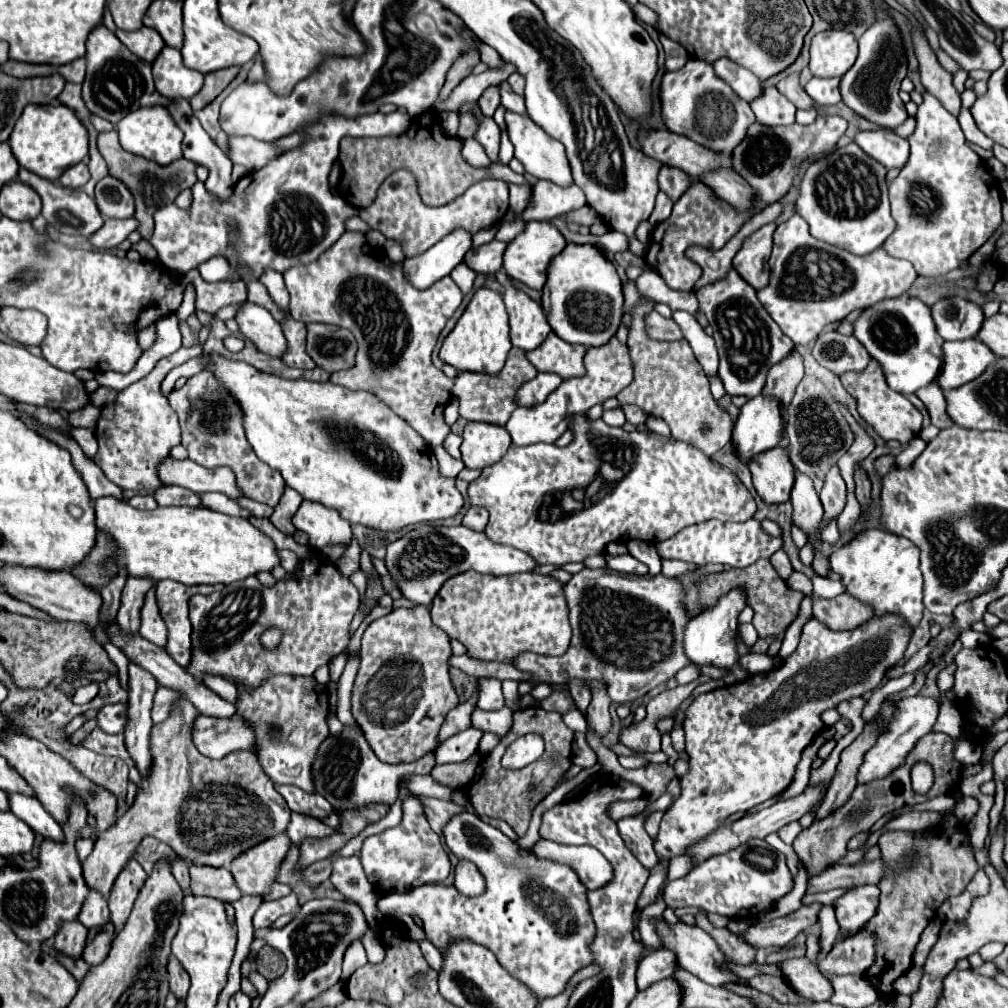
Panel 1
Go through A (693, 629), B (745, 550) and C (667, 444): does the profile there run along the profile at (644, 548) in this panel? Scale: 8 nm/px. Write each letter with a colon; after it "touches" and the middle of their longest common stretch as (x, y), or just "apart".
A: apart
B: touches (657, 552)
C: touches (640, 540)

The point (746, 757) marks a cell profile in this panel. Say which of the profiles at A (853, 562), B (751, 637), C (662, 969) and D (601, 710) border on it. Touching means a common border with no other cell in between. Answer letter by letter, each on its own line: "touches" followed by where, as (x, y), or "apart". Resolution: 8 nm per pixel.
A: touches (896, 616)
B: apart
C: apart
D: apart

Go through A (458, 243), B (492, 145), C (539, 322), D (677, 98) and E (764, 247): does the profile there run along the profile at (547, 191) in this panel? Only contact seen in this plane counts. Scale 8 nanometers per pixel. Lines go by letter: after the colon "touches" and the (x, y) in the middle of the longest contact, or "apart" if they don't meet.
A: apart
B: apart
C: apart
D: apart
E: apart

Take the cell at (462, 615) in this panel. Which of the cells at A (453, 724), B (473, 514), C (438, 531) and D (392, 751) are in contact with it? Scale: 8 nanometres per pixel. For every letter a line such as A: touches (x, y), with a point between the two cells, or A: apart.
A: apart
B: apart
C: touches (480, 573)
D: touches (437, 625)

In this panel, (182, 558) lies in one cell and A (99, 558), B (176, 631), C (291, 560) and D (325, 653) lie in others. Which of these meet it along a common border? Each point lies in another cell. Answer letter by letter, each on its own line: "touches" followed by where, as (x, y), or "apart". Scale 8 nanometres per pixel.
A: touches (114, 547)
B: touches (188, 584)
C: touches (278, 556)
D: touches (241, 579)

